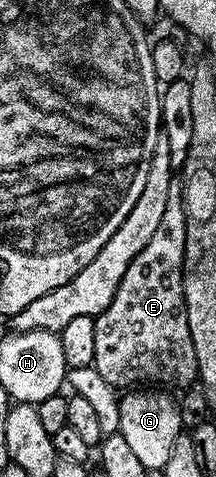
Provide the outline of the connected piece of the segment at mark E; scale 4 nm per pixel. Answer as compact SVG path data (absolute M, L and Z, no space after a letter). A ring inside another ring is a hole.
M175 184L170 187L170 191L168 192L168 208L164 211L164 217L161 218L160 225L156 227L156 232L152 235L152 240L148 240L148 245L144 248L144 252L140 252L140 256L136 256L136 260L132 260L132 264L128 264L128 272L124 272L124 280L120 280L120 288L116 288L116 296L112 300L112 304L108 304L106 311L94 318L94 323L96 324L96 356L94 357L94 366L100 372L100 376L104 376L104 380L108 380L108 384L112 387L121 388L121 386L126 386L122 388L142 388L147 384L157 384L162 388L170 388L166 386L187 388L193 385L198 377L196 348L192 348L192 332L188 332L188 316L186 315L186 301L184 300L184 288L182 287L185 235L186 213L184 212L184 204L182 203L182 188L181 185Z

